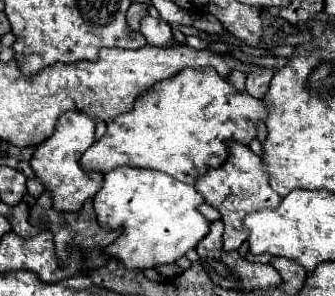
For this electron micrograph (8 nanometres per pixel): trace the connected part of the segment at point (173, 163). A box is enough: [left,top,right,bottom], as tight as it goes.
[83,68,267,184]

